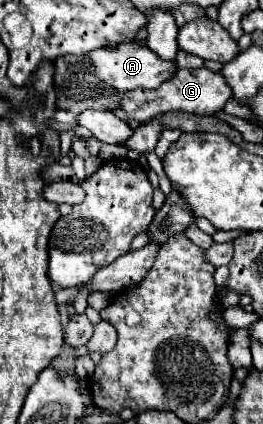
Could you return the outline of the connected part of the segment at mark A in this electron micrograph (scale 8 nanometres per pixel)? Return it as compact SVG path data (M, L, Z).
M135 40L119 42L115 46L101 46L93 52L89 52L87 58L93 68L93 74L101 82L115 88L117 92L127 92L127 90L135 90L135 88L157 88L161 82L171 78L171 74L175 74L175 70L177 70L175 62L163 62L153 50L147 50L147 46L143 46Z

